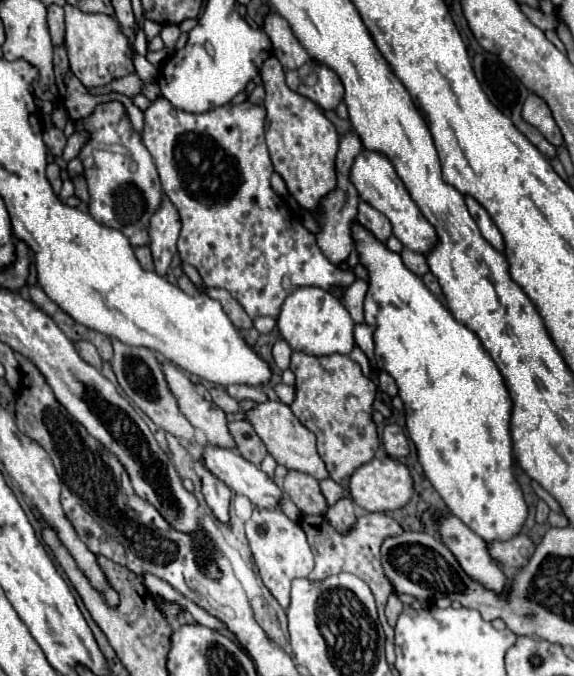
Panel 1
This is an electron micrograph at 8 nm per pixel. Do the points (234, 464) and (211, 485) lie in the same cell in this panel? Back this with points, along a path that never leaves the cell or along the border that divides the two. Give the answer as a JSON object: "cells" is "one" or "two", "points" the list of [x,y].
{"cells":"two","points":[[199,454],[203,459],[205,468],[208,468],[209,472],[214,473],[220,481],[223,481],[231,489]]}

